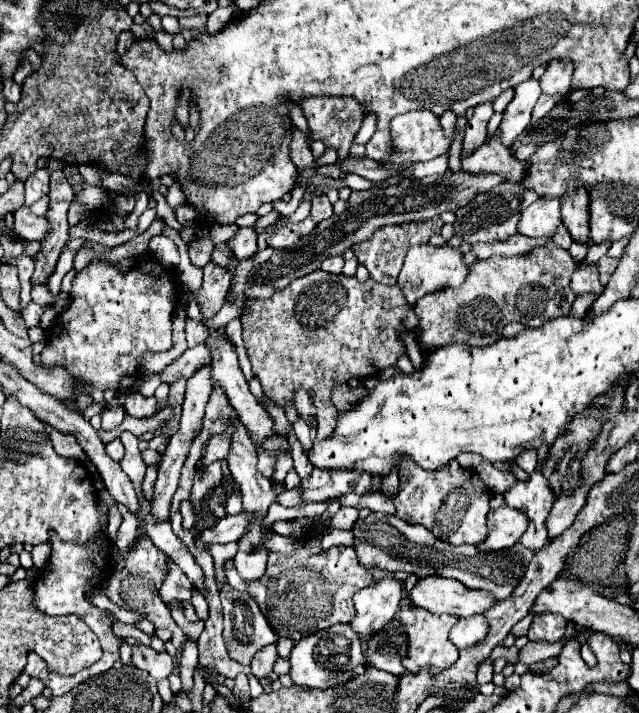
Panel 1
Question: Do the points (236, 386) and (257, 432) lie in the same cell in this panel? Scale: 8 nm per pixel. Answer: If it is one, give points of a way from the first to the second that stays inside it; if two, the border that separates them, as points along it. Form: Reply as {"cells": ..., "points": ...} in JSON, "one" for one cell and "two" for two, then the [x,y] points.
{"cells":"one","points":[[242,409]]}

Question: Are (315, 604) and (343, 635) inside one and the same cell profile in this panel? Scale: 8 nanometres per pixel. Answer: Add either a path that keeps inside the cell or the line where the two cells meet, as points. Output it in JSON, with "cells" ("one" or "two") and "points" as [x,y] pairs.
{"cells":"two","points":[[295,643],[305,636],[328,630],[335,624],[349,623]]}

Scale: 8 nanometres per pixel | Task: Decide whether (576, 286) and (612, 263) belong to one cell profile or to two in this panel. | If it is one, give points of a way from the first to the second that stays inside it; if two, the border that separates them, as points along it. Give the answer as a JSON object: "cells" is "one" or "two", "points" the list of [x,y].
{"cells":"two","points":[[597,263],[599,269],[599,280],[601,281],[601,284],[604,287]]}

